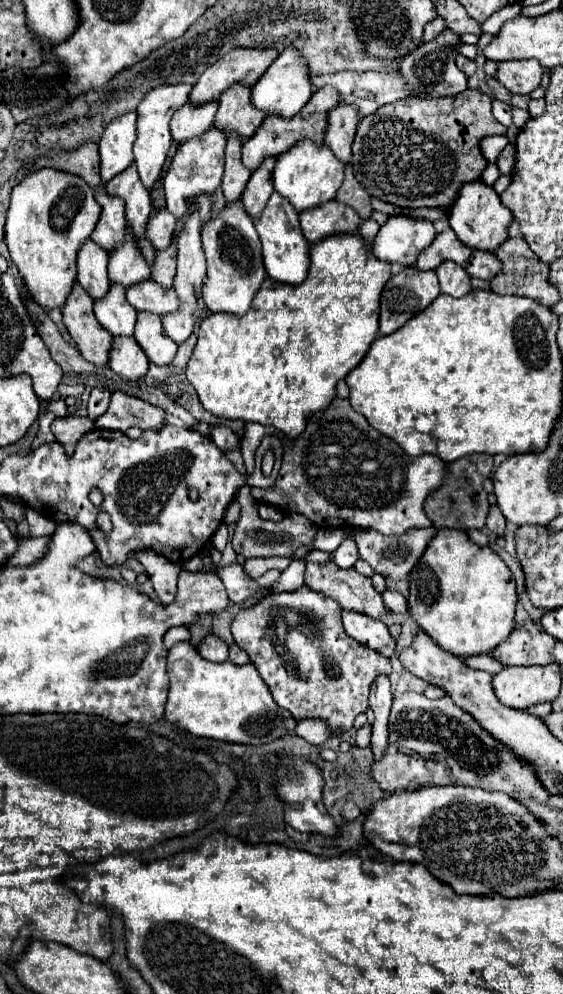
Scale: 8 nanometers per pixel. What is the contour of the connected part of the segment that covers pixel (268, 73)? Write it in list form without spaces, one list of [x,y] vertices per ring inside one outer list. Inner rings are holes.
[[[289,50],[275,58],[275,62],[265,70],[265,74],[251,88],[251,106],[265,112],[267,116],[279,116],[291,120],[311,98],[313,90],[309,84],[309,72],[305,70],[305,60],[297,56],[297,52]]]

